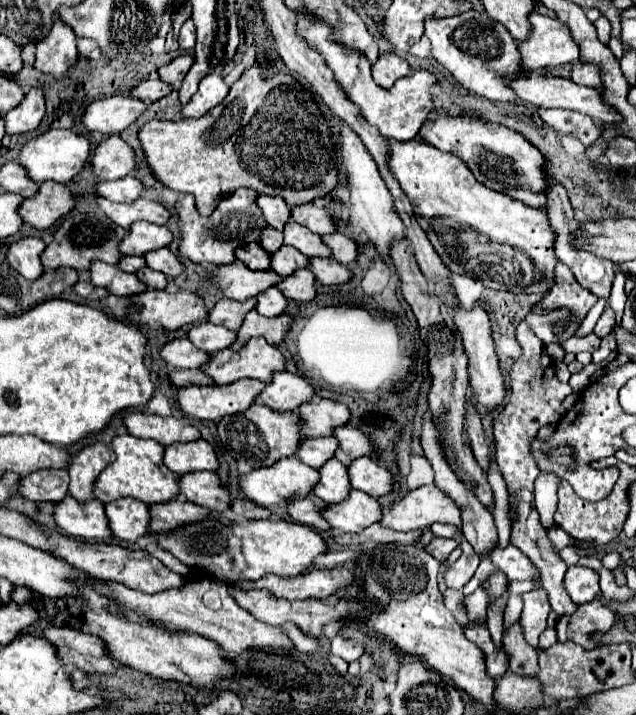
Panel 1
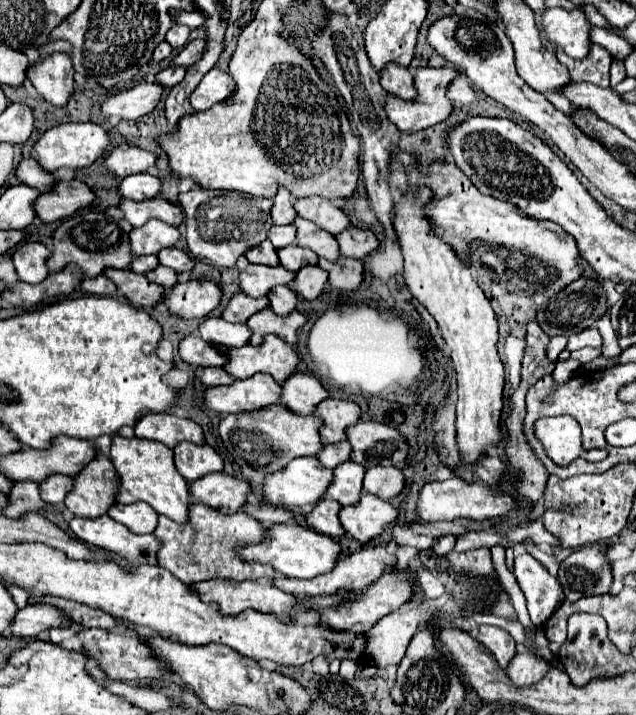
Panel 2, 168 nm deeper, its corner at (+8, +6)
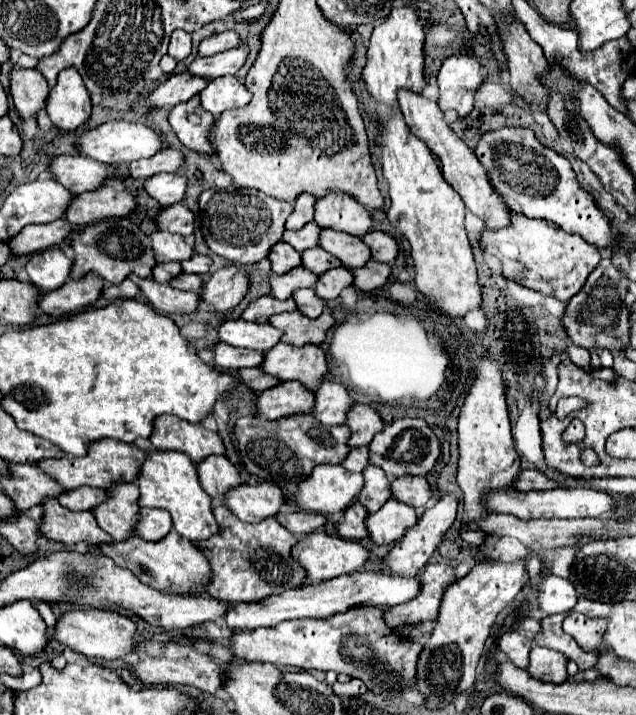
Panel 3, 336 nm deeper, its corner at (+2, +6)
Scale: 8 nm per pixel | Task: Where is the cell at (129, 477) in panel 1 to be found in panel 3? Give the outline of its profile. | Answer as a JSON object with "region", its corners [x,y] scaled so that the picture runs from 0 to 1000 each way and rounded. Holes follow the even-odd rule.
{"region":[[[234,632],[231,643],[225,646],[222,663],[215,669],[222,697],[219,708],[231,710],[256,710],[269,719],[272,738],[281,744],[285,752],[297,758],[316,758],[338,747],[344,747],[344,733],[335,722],[332,697],[313,677],[310,652],[300,641],[285,632]]]}

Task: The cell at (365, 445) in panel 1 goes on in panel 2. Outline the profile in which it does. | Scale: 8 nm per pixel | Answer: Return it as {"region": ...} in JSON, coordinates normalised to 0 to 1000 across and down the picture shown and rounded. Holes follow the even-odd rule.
{"region":[[[561,590],[546,599],[546,615],[555,624],[552,643],[568,652],[621,652],[640,641],[637,613],[593,590]]]}

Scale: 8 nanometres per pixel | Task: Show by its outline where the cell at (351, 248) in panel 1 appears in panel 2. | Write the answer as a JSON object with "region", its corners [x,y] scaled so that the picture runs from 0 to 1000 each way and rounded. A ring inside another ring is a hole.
{"region":[[[546,319],[536,327],[527,327],[527,336],[533,341],[536,358],[549,361],[574,361],[596,344],[590,327],[583,322],[568,322],[568,319]]]}

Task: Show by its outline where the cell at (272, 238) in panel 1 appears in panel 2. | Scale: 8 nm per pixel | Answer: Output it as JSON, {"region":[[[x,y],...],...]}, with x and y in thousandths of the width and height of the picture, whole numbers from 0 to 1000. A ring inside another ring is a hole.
{"region":[[[451,313],[451,316],[426,316],[420,333],[426,336],[426,341],[432,347],[445,347],[464,338],[464,316]]]}

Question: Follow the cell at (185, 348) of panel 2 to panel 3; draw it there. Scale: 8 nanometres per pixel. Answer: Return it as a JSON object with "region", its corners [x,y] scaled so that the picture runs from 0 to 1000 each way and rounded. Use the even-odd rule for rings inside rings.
{"region":[[[354,478],[338,484],[338,512],[347,517],[398,515],[398,512],[410,512],[410,506],[414,506],[414,495],[404,490],[366,487]]]}

